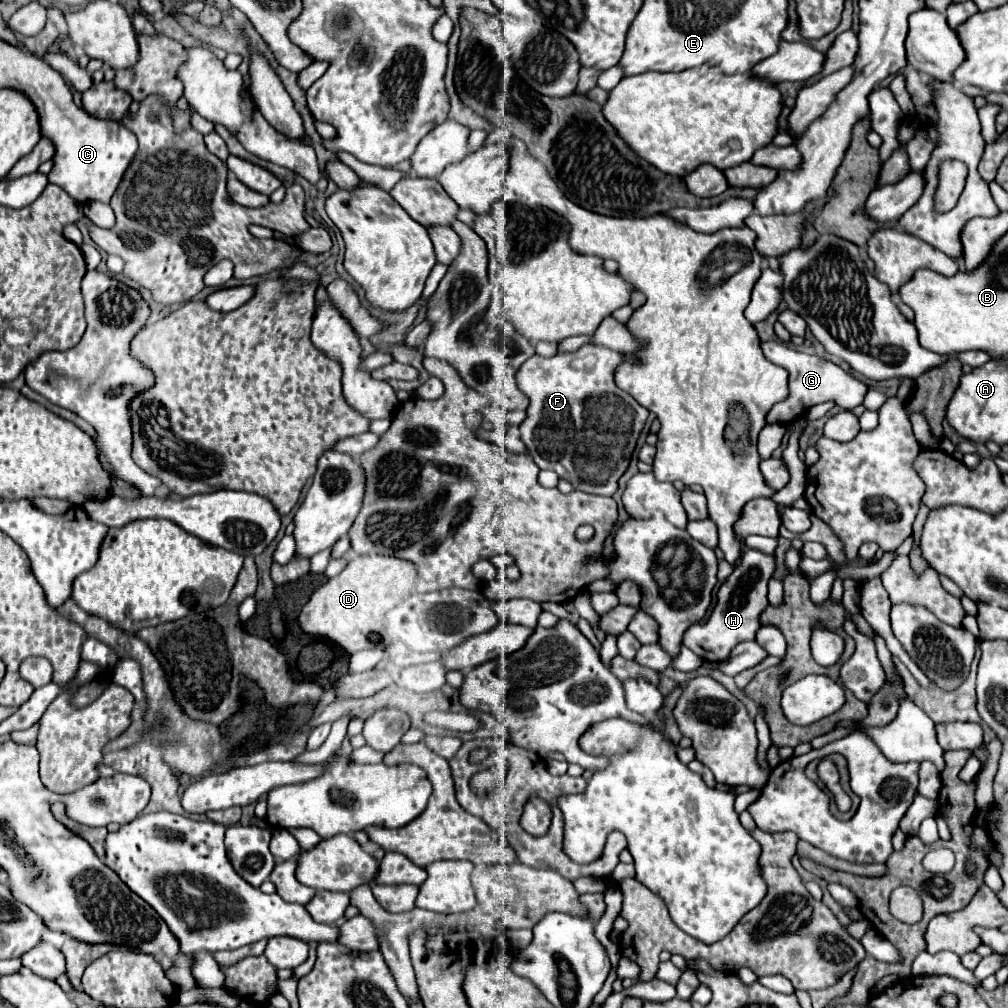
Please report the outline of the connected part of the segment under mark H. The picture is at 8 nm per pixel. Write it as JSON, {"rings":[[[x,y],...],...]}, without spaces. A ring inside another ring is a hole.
{"rings":[[[744,548],[744,554],[730,574],[730,578],[718,590],[718,602],[706,622],[698,622],[688,628],[684,634],[684,646],[690,648],[696,656],[708,662],[722,662],[730,656],[732,648],[744,640],[754,640],[760,628],[758,616],[768,606],[766,586],[776,570],[776,558],[752,548]]]}

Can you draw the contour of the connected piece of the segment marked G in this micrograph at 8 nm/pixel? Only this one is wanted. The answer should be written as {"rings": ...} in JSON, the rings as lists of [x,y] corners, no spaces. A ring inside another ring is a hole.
{"rings":[[[762,340],[760,346],[764,350],[764,356],[770,362],[774,362],[778,366],[784,366],[790,372],[790,394],[780,404],[772,406],[772,410],[768,412],[768,424],[794,422],[794,420],[802,418],[806,414],[806,410],[810,410],[812,406],[828,402],[828,400],[834,400],[844,410],[852,410],[852,408],[856,408],[864,402],[868,386],[864,382],[856,380],[854,376],[850,376],[848,372],[844,372],[840,366],[836,366],[836,364],[824,360],[824,358],[818,358],[818,356],[802,354],[794,348],[788,348],[782,342],[764,342]]]}

